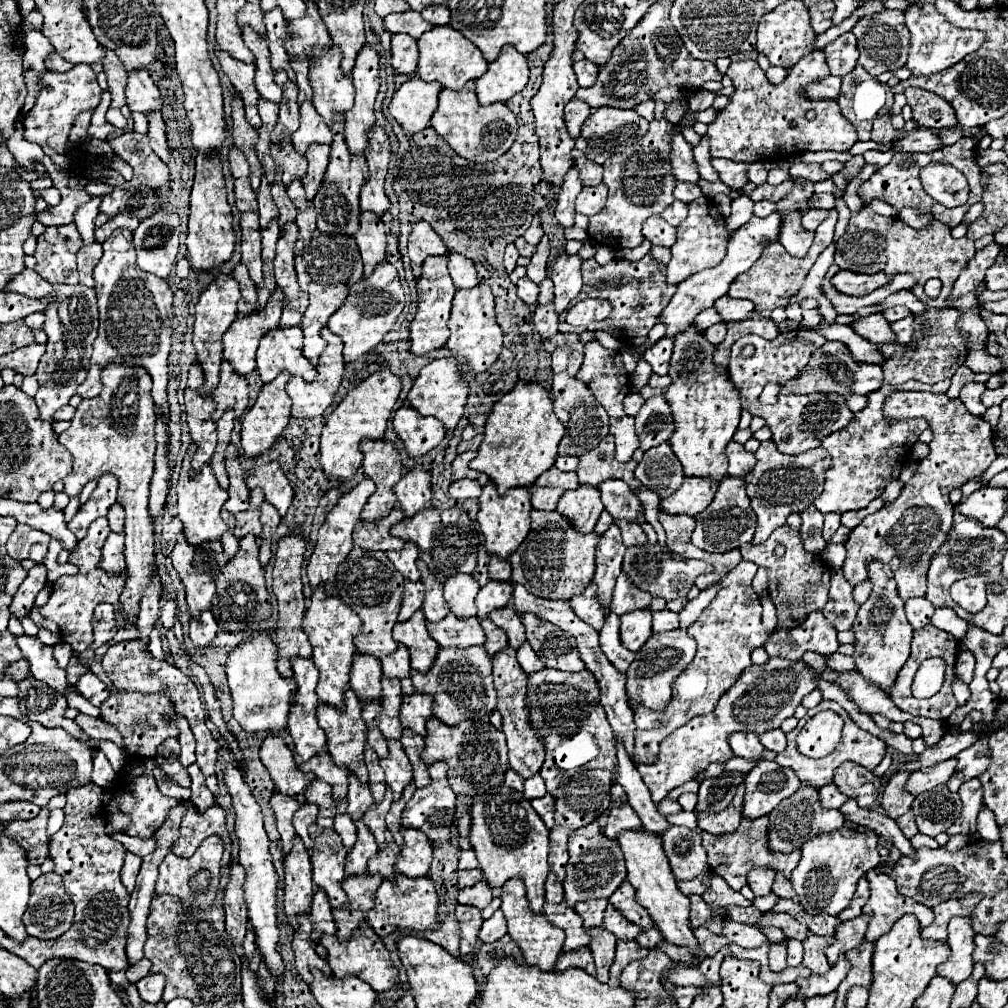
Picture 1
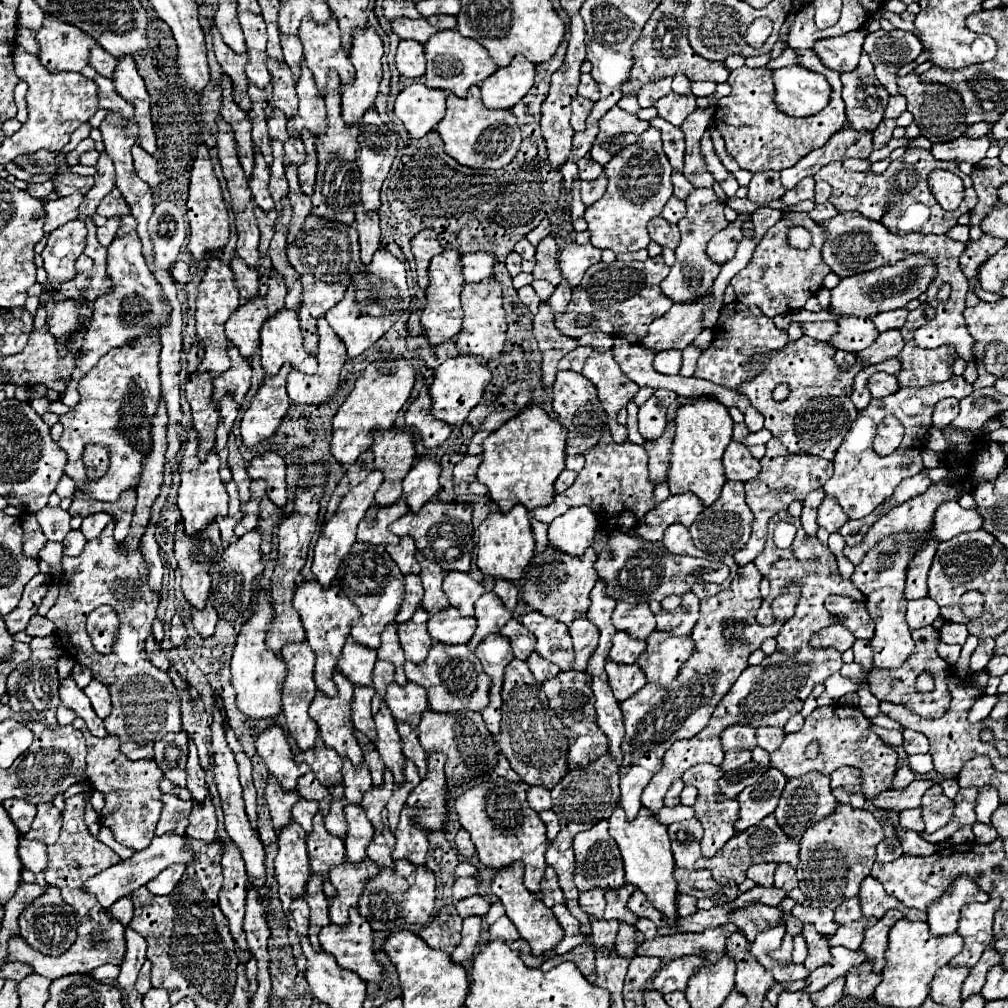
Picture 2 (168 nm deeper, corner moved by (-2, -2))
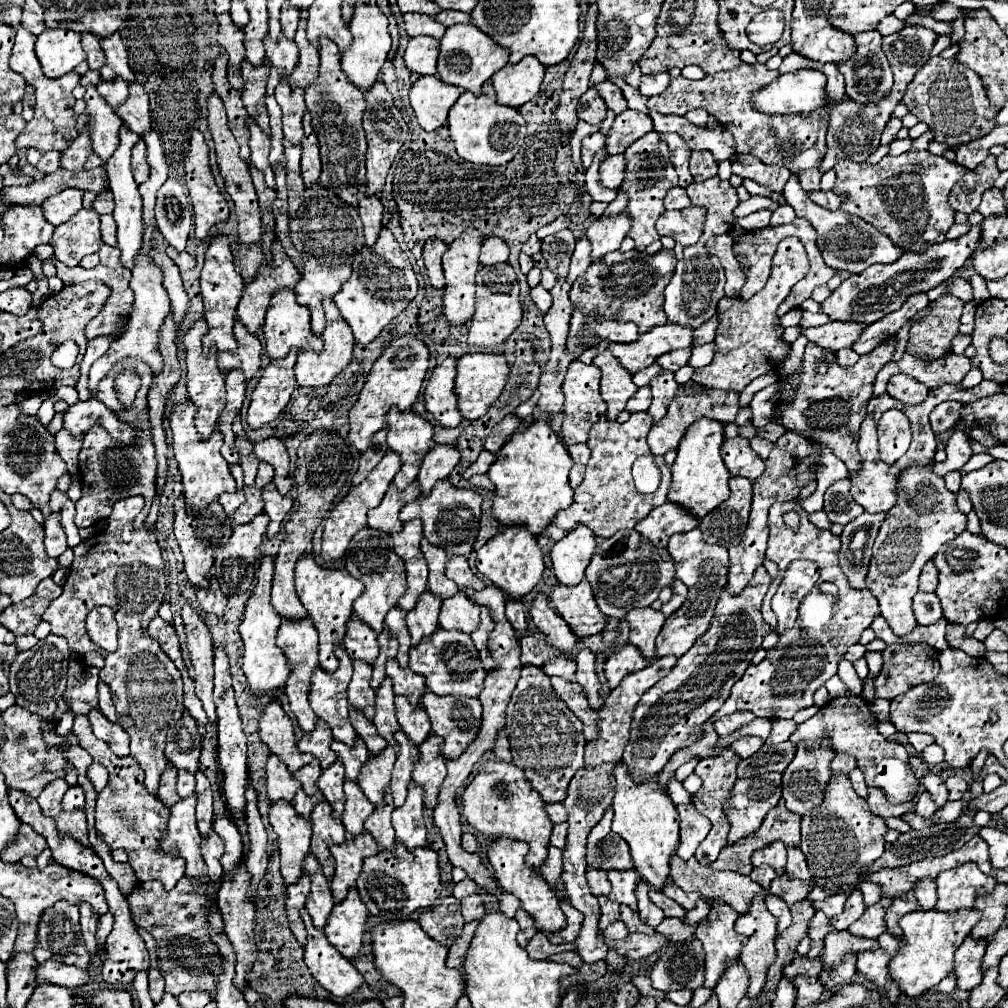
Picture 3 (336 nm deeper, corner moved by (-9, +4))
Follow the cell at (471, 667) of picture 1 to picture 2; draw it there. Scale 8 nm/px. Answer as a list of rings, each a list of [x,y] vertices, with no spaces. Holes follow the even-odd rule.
[[[434,643],[424,663],[416,665],[412,661],[406,661],[404,671],[410,681],[422,685],[428,691],[428,703],[432,711],[440,713],[454,713],[462,709],[482,711],[488,705],[490,679],[484,675],[480,659],[476,659],[476,655],[466,645]]]

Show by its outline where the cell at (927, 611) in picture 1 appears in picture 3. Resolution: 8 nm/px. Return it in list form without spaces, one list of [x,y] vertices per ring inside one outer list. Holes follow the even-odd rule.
[[[919,591],[913,597],[913,613],[915,613],[915,619],[919,625],[933,625],[935,621],[939,621],[943,617],[939,597],[935,593]]]

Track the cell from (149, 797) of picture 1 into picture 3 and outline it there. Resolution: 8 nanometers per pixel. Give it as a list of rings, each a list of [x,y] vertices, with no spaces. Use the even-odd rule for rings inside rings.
[[[87,715],[75,717],[73,733],[79,737],[81,747],[93,757],[93,761],[101,763],[109,771],[107,787],[97,795],[95,829],[103,835],[111,849],[123,847],[129,851],[129,863],[139,881],[161,881],[165,889],[173,889],[185,873],[185,861],[181,857],[163,855],[160,850],[158,840],[167,827],[171,815],[169,809],[153,793],[147,793],[147,787],[143,785],[143,769],[139,769],[139,763],[133,757],[115,757],[111,749],[107,749],[107,745],[91,733]]]

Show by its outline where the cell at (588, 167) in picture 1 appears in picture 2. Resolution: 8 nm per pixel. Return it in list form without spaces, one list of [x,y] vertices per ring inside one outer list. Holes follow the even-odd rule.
[[[590,153],[584,155],[584,157],[578,161],[578,175],[580,175],[580,179],[592,181],[592,179],[596,179],[596,177],[602,173],[602,169],[604,169],[604,167],[602,167],[600,163],[592,161]]]

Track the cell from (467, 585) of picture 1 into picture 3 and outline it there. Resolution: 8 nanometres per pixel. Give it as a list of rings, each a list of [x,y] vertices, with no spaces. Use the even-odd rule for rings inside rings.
[[[451,557],[447,563],[447,577],[457,583],[459,589],[483,589],[485,581],[481,581],[467,563],[467,557]]]

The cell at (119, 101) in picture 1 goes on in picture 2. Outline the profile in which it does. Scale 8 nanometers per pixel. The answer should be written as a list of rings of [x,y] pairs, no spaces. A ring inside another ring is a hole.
[[[94,45],[90,49],[90,61],[88,61],[90,67],[96,69],[98,75],[102,77],[112,77],[112,71],[116,67],[116,57],[112,57],[108,51],[104,51],[100,45]]]

